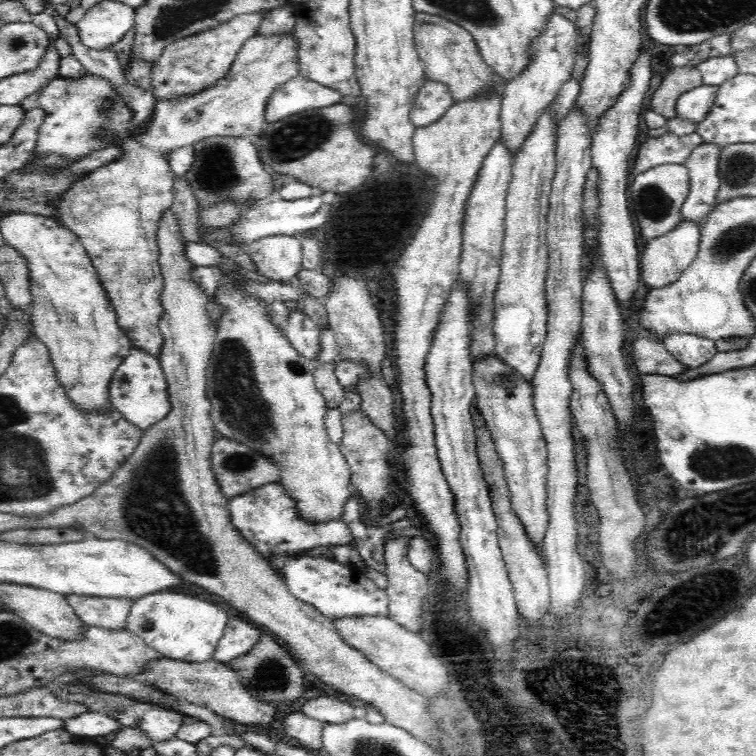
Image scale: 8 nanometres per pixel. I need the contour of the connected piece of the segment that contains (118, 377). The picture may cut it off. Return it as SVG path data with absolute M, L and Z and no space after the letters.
M135 346L130 348L130 352L118 366L118 370L114 370L109 393L114 408L121 412L128 422L143 431L160 422L171 409L167 380L160 359Z

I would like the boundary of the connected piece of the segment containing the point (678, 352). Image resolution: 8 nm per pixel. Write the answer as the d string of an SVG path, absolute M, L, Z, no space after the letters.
M672 334L663 340L663 345L672 356L690 369L702 366L717 353L715 342L698 334Z

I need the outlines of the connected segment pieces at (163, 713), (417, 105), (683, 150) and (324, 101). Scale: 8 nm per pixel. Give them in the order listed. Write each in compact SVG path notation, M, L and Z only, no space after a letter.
M154 707L142 714L135 728L142 730L142 733L152 741L159 743L173 739L185 720L186 715L178 711Z
M427 79L414 100L410 120L417 127L428 126L442 117L452 104L449 88L442 82Z
M668 132L658 137L649 137L638 150L631 174L642 174L661 164L684 164L692 150L702 144L704 139L697 132L682 136Z
M299 74L281 84L272 93L266 105L264 122L278 122L303 110L326 108L340 103L343 97L337 90L322 86Z

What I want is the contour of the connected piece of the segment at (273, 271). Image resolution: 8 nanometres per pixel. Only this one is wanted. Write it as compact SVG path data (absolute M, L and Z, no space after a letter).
M277 235L251 242L245 253L256 265L256 272L278 282L292 282L303 270L301 240L295 236Z

